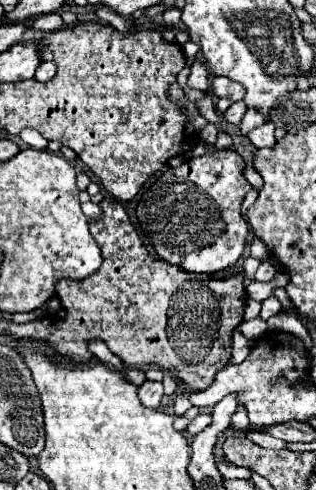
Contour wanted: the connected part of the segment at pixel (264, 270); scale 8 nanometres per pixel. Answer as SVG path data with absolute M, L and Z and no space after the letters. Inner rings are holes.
M264 261L260 264L255 273L255 280L263 282L272 280L277 272L278 270L272 264L268 261Z

